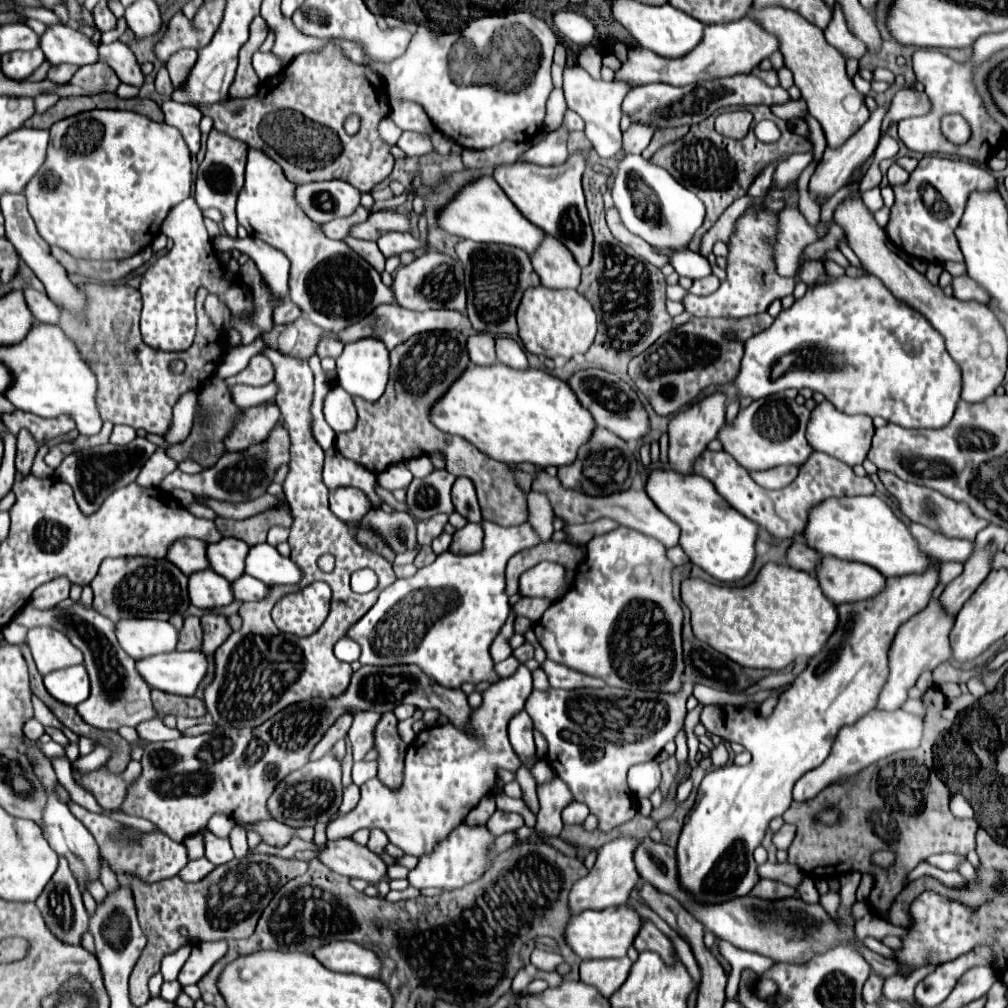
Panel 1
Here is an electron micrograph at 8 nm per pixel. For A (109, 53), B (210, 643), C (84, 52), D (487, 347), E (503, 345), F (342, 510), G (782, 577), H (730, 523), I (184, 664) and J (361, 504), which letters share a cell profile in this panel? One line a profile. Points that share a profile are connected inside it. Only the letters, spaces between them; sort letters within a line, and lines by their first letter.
A
B
C
D
E
F J
G
H
I

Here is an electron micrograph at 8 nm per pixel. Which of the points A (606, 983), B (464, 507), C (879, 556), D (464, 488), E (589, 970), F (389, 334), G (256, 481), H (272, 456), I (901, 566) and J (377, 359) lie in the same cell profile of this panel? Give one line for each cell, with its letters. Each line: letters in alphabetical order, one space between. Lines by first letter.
A E
B D
C I
F
G H
J

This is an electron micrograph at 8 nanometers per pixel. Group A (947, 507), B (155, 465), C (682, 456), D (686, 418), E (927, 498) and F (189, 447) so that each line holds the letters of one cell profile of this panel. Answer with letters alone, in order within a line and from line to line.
A E
B
C D
F

